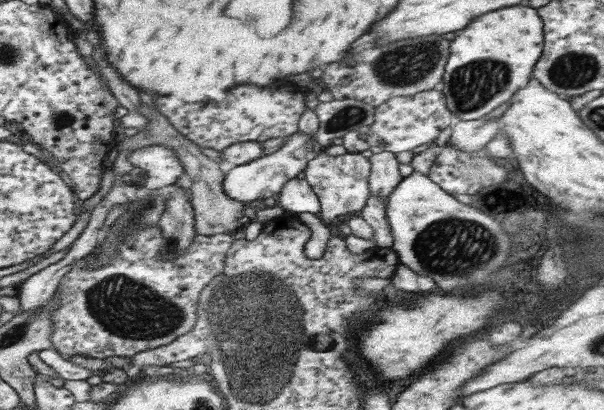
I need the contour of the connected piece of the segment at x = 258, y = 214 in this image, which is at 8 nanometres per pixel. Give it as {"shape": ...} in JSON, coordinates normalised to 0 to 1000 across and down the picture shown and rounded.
{"shape":[[[235,251],[230,271],[247,288],[247,307],[243,312],[260,337],[260,346],[273,351],[276,359],[286,359],[293,368],[293,383],[300,388],[300,398],[306,405],[306,422],[318,439],[315,490],[318,493],[320,510],[323,510],[323,561],[328,571],[339,576],[366,568],[387,571],[402,554],[402,546],[396,541],[396,532],[402,524],[416,522],[419,537],[432,546],[444,539],[449,541],[470,522],[465,502],[454,500],[416,517],[404,493],[376,478],[369,449],[374,427],[369,427],[363,393],[339,380],[336,366],[333,366],[333,359],[325,346],[313,341],[305,327],[286,312],[286,302],[273,283],[265,280],[253,259],[243,259],[243,254]]]}

